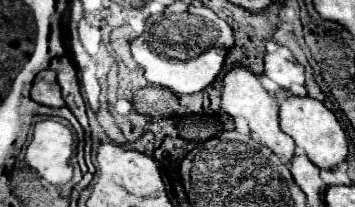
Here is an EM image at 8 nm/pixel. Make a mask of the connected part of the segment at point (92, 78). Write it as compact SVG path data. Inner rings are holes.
M69 31L69 45L73 51L73 59L77 63L79 75L81 75L81 85L85 89L85 95L89 99L89 105L93 111L97 111L99 107L99 81L97 81L97 67L91 61L89 53L83 49L83 45L77 39L75 31Z

